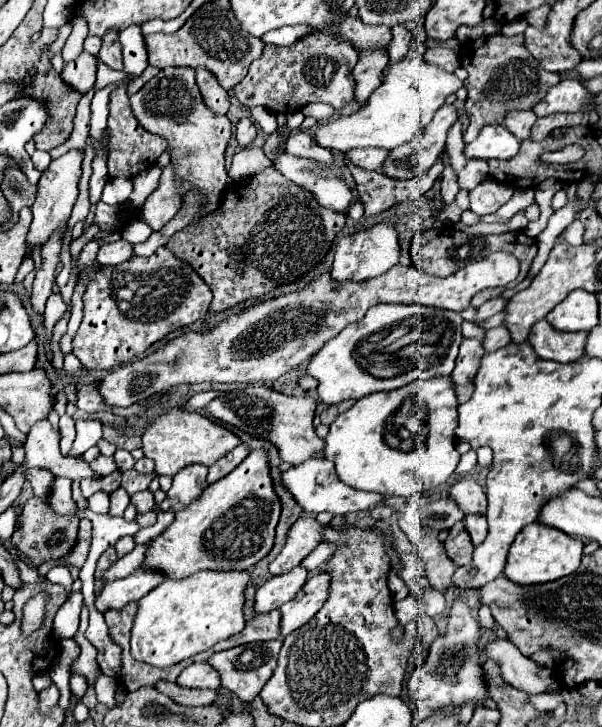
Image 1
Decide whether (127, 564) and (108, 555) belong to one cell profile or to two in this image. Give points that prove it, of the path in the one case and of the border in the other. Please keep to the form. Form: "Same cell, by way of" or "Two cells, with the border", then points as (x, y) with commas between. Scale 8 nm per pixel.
Two cells, with the border (100, 578), (109, 569), (109, 566), (112, 566), (114, 563), (116, 563), (116, 561), (119, 558)

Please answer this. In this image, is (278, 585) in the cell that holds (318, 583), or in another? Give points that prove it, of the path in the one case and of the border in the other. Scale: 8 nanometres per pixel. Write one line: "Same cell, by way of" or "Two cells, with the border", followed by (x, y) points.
Two cells, with the border (279, 609), (283, 604), (286, 604), (295, 597), (295, 594), (301, 590), (303, 584), (308, 580), (309, 574)

